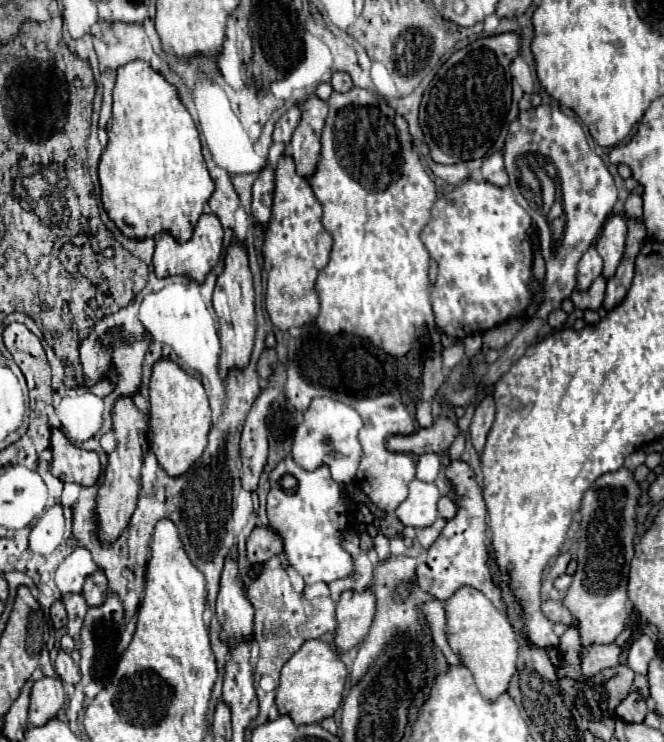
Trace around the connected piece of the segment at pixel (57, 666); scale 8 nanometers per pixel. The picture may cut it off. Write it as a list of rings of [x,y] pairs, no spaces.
[[[58,652],[58,656],[56,656],[56,660],[54,660],[54,670],[56,670],[56,674],[64,680],[64,682],[68,682],[68,684],[78,684],[80,682],[80,670],[78,670],[78,666],[72,662],[72,658],[66,654],[66,652]]]

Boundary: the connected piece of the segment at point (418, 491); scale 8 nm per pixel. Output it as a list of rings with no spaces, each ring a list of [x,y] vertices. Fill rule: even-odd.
[[[414,478],[408,484],[408,498],[396,508],[396,516],[404,526],[430,526],[436,516],[440,492],[434,484]]]

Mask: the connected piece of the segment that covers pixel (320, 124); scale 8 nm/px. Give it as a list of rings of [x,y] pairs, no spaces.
[[[310,96],[302,104],[300,126],[296,128],[292,142],[288,146],[288,154],[296,162],[296,170],[302,176],[310,176],[316,168],[316,160],[320,154],[320,134],[324,128],[324,120],[328,114],[328,106],[318,96]]]

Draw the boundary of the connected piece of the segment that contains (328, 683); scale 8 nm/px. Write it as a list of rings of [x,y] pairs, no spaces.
[[[322,640],[304,642],[300,650],[292,654],[292,658],[282,668],[280,686],[276,690],[278,712],[288,714],[296,724],[314,724],[322,718],[332,716],[342,704],[346,676],[348,670],[330,644]]]

